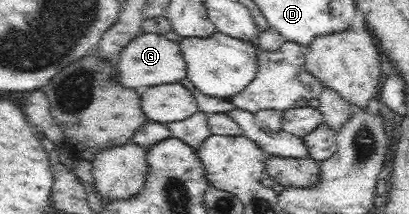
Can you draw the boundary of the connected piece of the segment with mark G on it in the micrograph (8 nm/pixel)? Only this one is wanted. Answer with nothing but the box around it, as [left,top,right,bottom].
[117,33,187,89]

